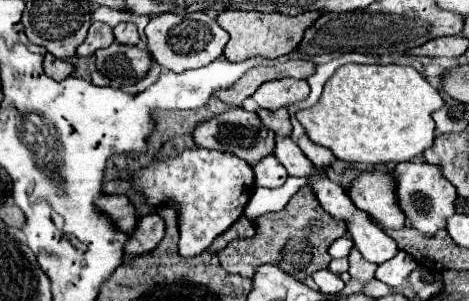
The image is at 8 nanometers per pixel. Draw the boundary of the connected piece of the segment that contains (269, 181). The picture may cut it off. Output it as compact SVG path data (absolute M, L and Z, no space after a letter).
M268 155L254 167L254 177L258 187L278 187L284 185L288 173L274 155Z

